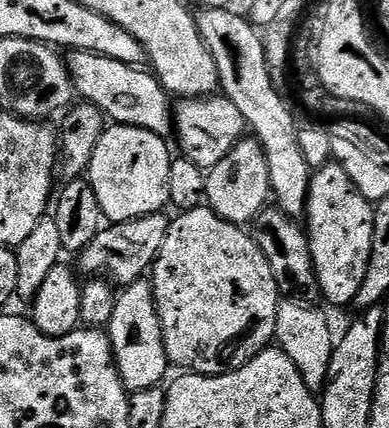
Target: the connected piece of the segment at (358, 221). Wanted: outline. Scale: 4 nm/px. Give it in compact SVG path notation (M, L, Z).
M335 162L316 169L309 187L309 201L305 207L309 249L321 286L322 297L333 304L352 305L359 294L359 286L367 278L367 268L373 249L373 214L370 201L357 192L347 170Z

